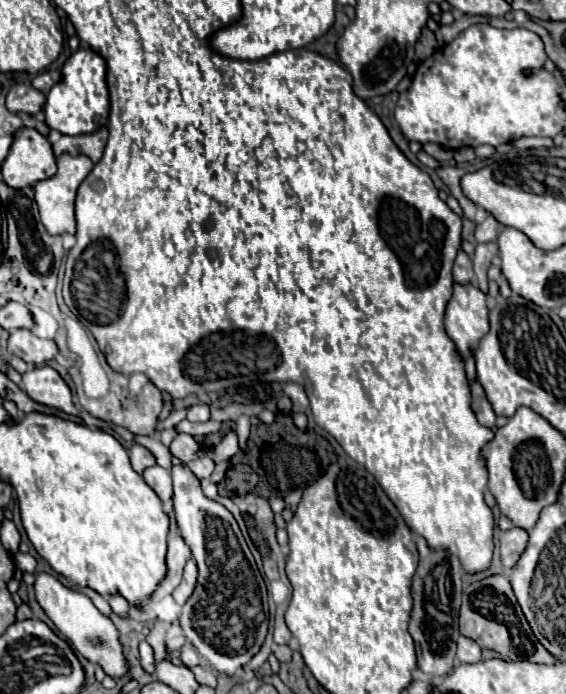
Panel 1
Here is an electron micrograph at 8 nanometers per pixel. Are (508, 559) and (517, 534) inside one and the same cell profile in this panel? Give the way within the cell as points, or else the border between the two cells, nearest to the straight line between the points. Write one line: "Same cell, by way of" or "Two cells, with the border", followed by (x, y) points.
Same cell, by way of (519, 547)

